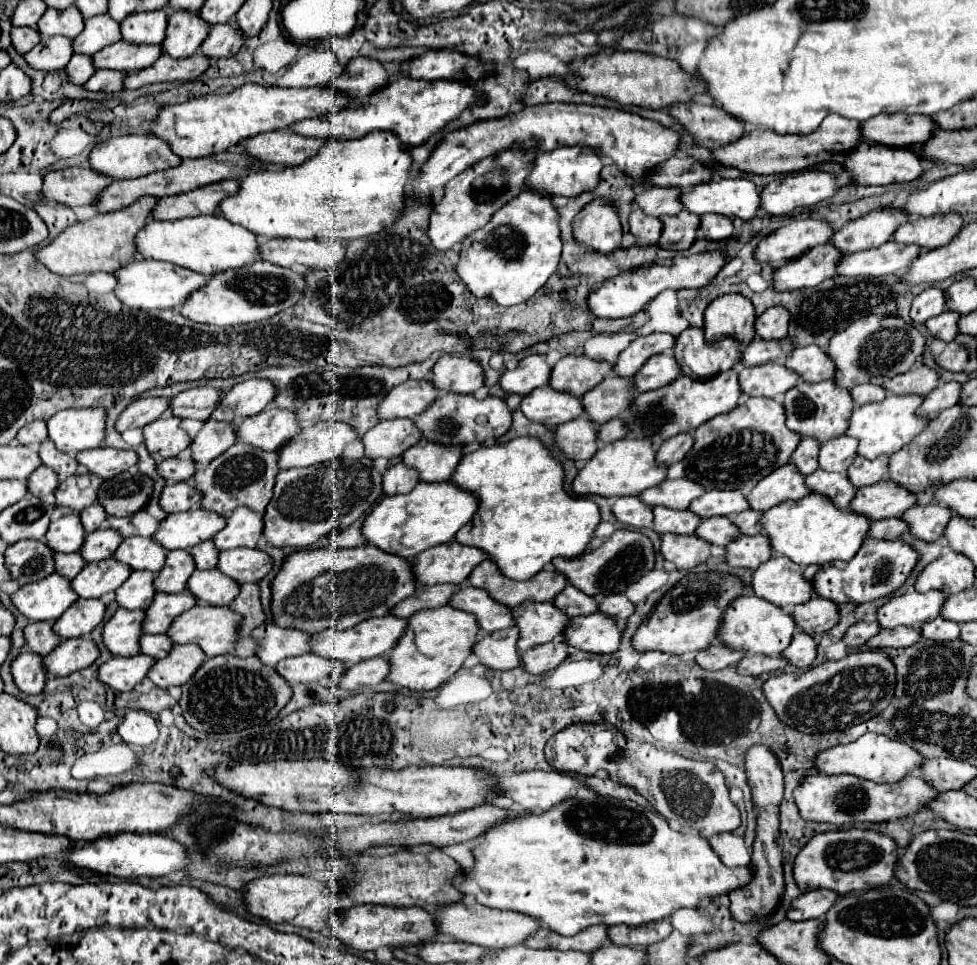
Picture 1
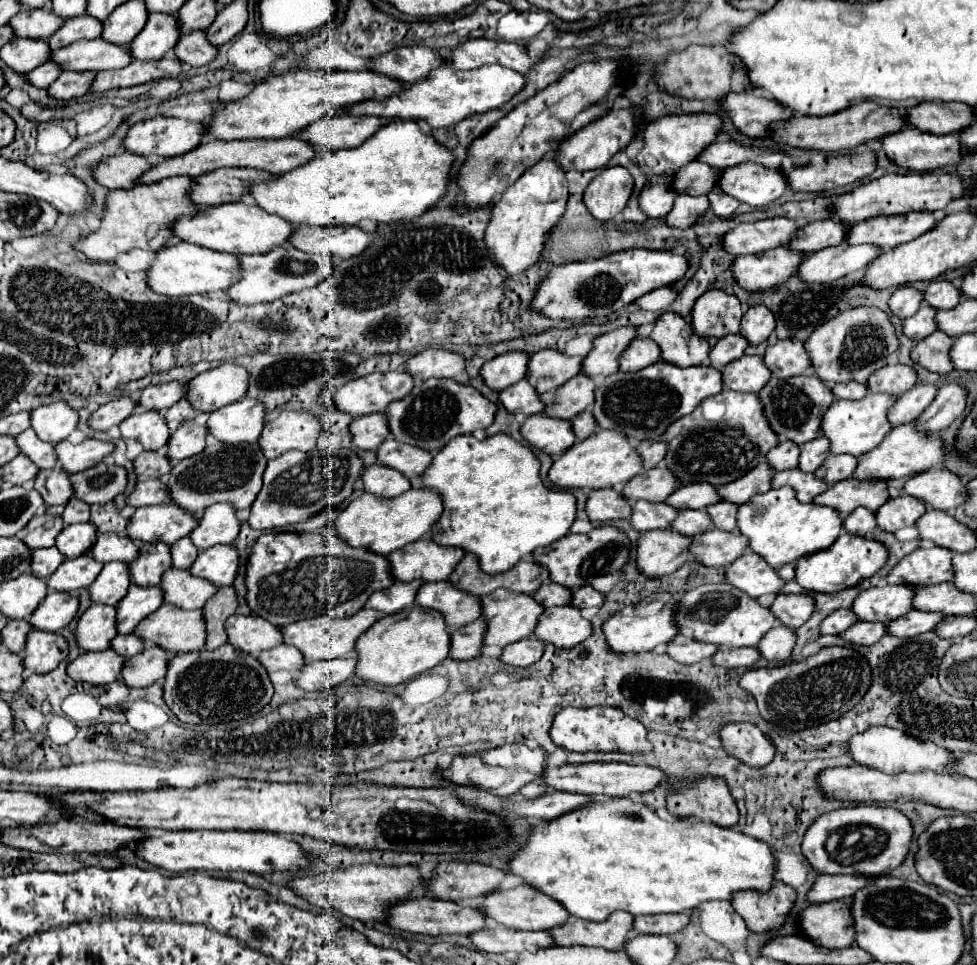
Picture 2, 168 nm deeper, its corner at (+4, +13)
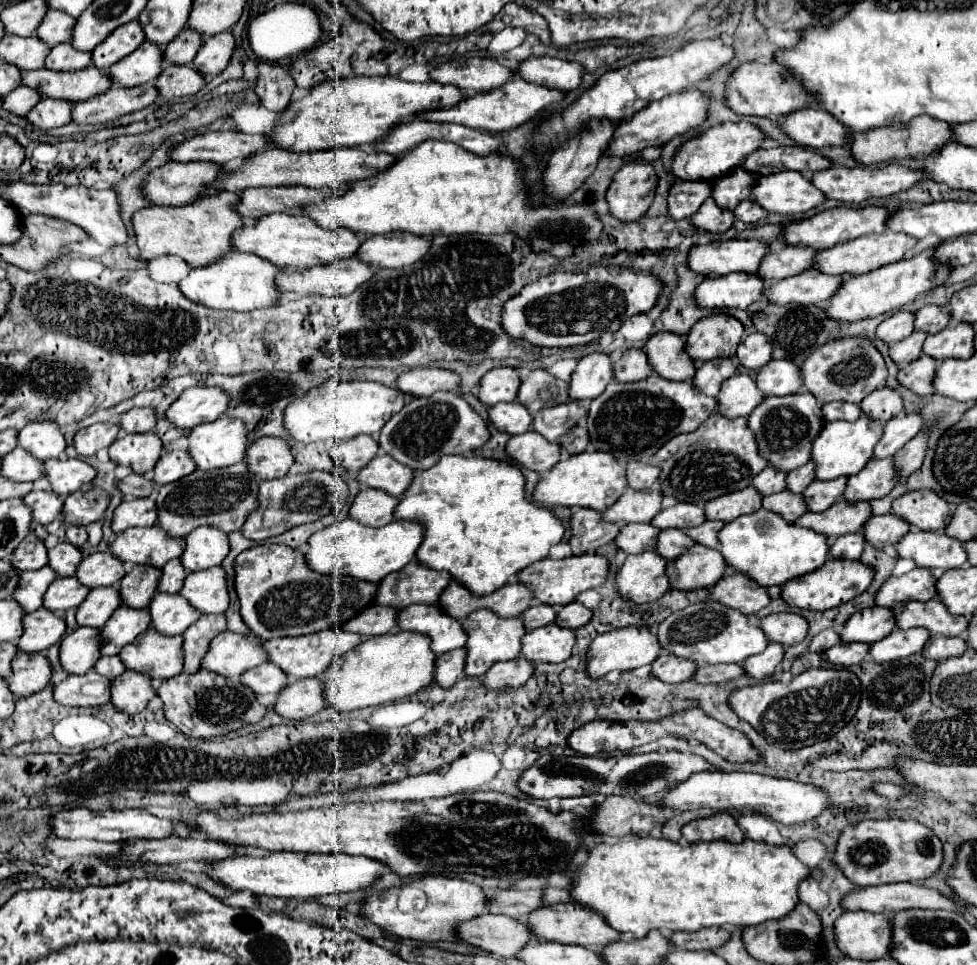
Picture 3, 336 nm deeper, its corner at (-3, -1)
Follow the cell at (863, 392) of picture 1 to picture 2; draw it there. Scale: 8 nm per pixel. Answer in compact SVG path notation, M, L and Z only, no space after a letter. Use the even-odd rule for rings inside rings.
M856 381L832 385L830 389L832 389L832 393L834 393L836 399L862 399L868 393L866 385L864 383L856 383Z

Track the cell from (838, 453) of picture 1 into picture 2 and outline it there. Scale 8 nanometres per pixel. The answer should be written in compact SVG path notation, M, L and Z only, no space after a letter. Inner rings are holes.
M820 435L814 441L800 445L798 469L806 471L806 473L812 473L824 463L826 457L828 457L828 439L824 435Z

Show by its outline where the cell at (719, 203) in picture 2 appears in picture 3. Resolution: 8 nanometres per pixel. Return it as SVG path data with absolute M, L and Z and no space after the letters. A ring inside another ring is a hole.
M747 199L747 201L739 203L739 205L733 209L733 215L735 215L735 219L739 219L739 221L743 221L743 223L757 223L759 219L767 217L769 213L765 213L761 207L755 207L755 203L751 203L751 201Z

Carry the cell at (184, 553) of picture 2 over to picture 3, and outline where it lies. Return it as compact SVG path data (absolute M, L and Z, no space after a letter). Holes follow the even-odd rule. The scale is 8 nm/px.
M171 559L163 569L163 577L159 583L159 591L167 593L179 593L183 587L183 579L189 575L189 571L181 565L179 559Z

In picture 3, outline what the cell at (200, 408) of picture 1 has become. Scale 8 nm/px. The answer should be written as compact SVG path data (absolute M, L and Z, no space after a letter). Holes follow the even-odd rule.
M139 407L119 417L121 433L145 433L153 431L157 423L157 411L153 407Z

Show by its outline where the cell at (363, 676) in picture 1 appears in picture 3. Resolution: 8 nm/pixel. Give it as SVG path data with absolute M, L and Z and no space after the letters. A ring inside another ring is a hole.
M323 673L299 681L289 681L281 691L275 711L287 719L305 719L317 715L325 705L325 683Z

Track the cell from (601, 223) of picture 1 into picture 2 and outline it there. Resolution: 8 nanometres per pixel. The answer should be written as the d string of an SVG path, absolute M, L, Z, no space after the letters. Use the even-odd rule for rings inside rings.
M616 165L598 173L584 193L584 203L588 211L600 219L614 219L628 203L634 189L634 177L628 169Z

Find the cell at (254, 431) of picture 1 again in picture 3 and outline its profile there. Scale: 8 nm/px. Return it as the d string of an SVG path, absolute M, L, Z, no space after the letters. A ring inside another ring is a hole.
M223 415L213 423L203 423L189 433L189 453L197 469L229 467L245 459L249 443L247 425L241 419Z

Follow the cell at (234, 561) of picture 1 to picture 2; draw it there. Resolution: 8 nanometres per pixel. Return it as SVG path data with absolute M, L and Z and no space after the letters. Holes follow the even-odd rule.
M216 545L208 551L200 551L188 571L218 589L232 585L238 571L238 553L232 545Z

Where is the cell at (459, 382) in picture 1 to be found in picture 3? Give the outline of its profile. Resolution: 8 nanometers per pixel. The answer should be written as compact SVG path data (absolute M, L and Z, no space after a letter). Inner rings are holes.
M415 367L399 375L397 389L407 395L427 397L435 391L453 391L459 387L461 377L455 371L449 369L437 369L437 367Z

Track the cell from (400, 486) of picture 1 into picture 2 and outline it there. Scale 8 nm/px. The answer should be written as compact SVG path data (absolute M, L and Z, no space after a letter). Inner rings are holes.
M370 465L368 469L364 469L360 479L364 483L366 493L372 493L372 495L384 497L384 499L398 497L412 487L410 481L402 473L398 473L390 467L382 467L382 465Z

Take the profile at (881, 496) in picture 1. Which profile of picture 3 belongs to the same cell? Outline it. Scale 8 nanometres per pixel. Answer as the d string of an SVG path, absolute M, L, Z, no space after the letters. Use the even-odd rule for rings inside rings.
M847 499L835 501L829 509L821 513L809 511L807 515L801 515L795 525L809 527L813 531L819 531L827 535L829 539L835 539L845 533L855 533L863 529L863 525L871 519L871 505L867 501L851 503Z

